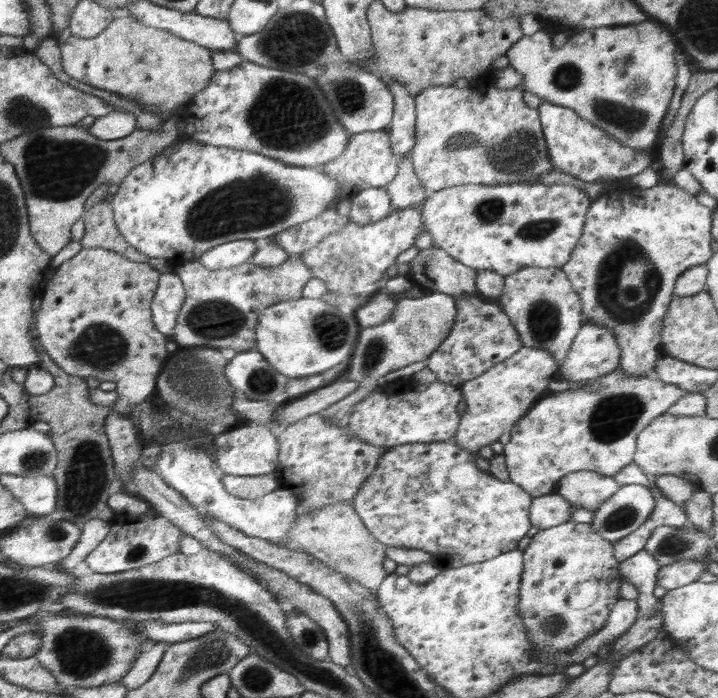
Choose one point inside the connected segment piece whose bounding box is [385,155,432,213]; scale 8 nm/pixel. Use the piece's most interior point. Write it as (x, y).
(405, 190)

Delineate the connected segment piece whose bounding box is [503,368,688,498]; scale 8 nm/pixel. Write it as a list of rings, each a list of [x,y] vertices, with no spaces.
[[[618,368],[581,388],[556,392],[548,398],[542,398],[512,427],[512,438],[503,447],[509,481],[536,498],[556,492],[557,483],[572,472],[588,470],[614,477],[624,466],[633,463],[638,434],[656,418],[666,414],[686,393],[675,384],[662,382],[654,369],[645,376],[633,376]]]

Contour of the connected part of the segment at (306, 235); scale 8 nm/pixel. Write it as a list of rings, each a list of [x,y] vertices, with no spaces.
[[[336,204],[328,205],[324,212],[316,215],[312,220],[281,230],[271,236],[278,246],[281,246],[288,256],[301,257],[312,247],[322,242],[329,234],[334,234],[346,225],[348,218],[336,212]]]

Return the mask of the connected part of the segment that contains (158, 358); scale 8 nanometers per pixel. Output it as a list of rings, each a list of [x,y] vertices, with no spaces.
[[[84,248],[80,250],[76,256],[73,256],[70,260],[66,260],[66,262],[63,262],[55,269],[55,275],[49,280],[49,283],[45,284],[45,288],[41,289],[41,307],[36,314],[35,330],[37,330],[39,344],[43,346],[43,350],[47,353],[48,358],[50,358],[54,364],[57,364],[66,374],[79,376],[84,379],[84,381],[86,381],[86,378],[96,378],[96,380],[100,382],[115,382],[115,391],[117,392],[118,400],[114,403],[112,410],[118,411],[120,415],[127,416],[127,418],[128,415],[130,415],[130,411],[136,407],[136,404],[148,400],[155,392],[157,376],[161,373],[165,361],[170,356],[170,353],[166,351],[165,347],[169,336],[156,330],[150,308],[154,293],[158,286],[158,281],[160,280],[160,275],[161,273],[148,263],[134,262],[124,255],[116,254],[105,248]]]

